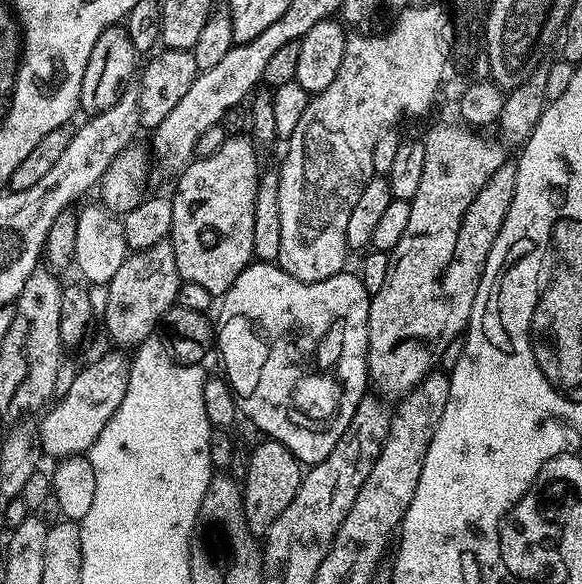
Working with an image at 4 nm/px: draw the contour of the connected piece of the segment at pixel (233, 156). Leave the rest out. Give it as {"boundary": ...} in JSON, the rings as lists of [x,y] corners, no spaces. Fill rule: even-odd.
{"boundary":[[[226,138],[223,145],[219,145],[219,149],[215,149],[215,153],[211,153],[211,157],[203,157],[202,159],[194,158],[185,164],[181,175],[177,179],[177,188],[171,192],[173,201],[173,230],[171,232],[171,242],[175,249],[175,265],[179,269],[179,277],[187,283],[195,285],[203,285],[203,289],[207,289],[207,293],[211,293],[214,297],[220,297],[227,293],[227,289],[231,289],[231,285],[235,285],[235,277],[239,277],[239,273],[243,273],[243,269],[254,262],[253,242],[255,241],[255,201],[257,200],[257,190],[261,188],[261,176],[263,174],[263,166],[257,160],[257,151],[253,148],[253,143],[249,139],[233,139]]]}

